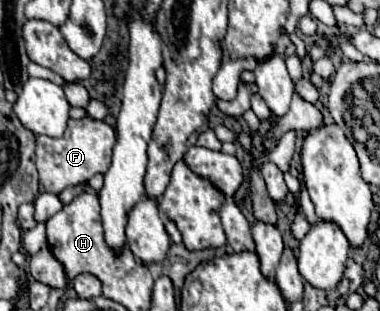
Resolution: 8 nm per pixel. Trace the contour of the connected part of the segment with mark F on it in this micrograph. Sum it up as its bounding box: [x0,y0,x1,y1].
[36,118,116,194]

